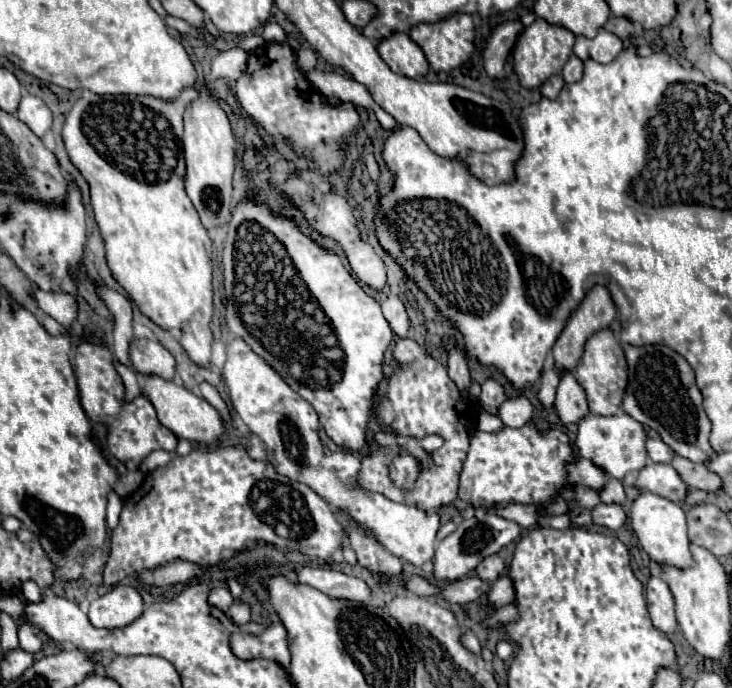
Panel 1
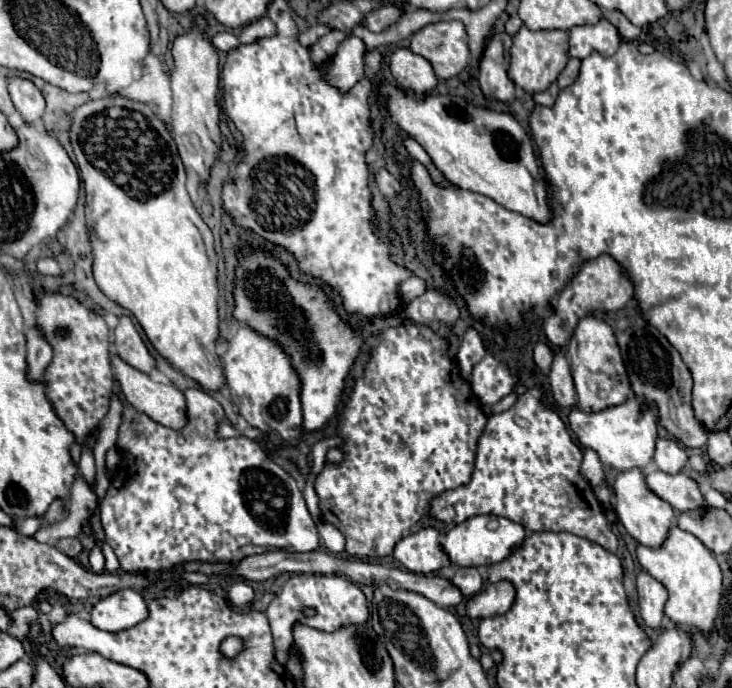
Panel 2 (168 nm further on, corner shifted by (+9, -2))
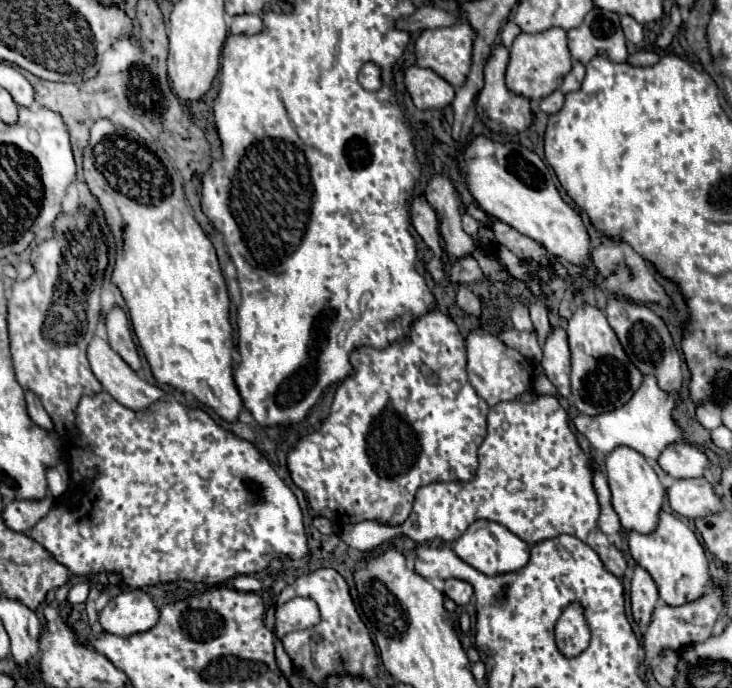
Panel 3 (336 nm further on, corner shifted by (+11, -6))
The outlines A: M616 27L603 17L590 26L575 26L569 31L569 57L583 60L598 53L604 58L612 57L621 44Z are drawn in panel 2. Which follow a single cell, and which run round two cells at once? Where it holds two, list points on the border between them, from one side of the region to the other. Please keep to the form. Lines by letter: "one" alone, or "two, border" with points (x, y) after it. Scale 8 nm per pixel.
A: one

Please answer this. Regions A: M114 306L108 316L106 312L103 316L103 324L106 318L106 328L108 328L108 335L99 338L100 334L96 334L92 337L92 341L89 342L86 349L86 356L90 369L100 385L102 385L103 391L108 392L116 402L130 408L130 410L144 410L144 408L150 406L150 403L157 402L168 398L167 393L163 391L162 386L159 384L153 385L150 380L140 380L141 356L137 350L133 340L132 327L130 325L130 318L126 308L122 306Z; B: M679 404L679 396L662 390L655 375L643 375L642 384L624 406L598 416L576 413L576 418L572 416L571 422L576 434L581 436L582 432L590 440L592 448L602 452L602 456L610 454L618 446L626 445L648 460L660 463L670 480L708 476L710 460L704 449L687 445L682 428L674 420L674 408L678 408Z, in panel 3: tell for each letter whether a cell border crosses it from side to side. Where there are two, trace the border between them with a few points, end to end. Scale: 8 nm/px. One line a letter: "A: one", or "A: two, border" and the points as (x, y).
A: two, border (105, 337), (108, 344), (133, 369), (139, 372)
B: two, border (684, 443), (670, 444), (655, 461)

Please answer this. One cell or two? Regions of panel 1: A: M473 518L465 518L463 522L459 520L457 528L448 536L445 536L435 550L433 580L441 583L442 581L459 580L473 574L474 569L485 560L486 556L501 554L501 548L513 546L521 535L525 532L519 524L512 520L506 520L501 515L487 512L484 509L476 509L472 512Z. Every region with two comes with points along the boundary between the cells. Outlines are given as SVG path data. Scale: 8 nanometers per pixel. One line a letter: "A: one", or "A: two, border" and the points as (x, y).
A: one

